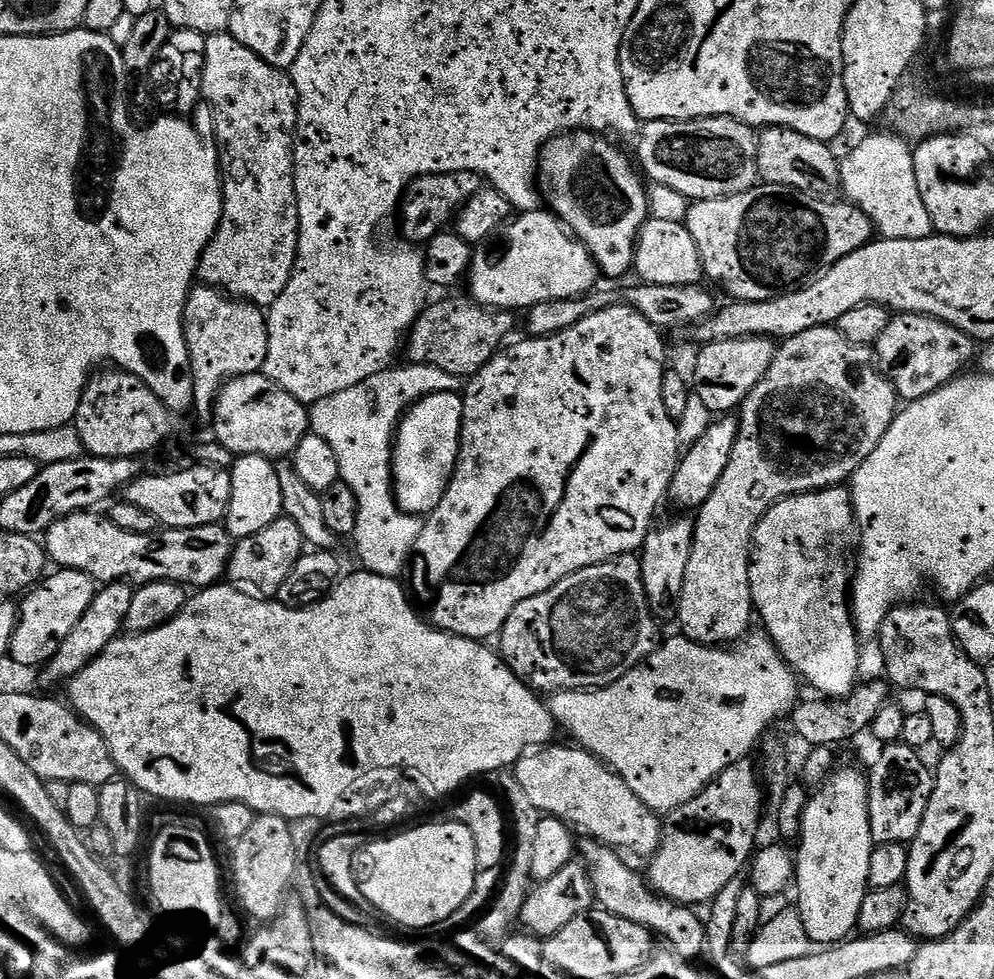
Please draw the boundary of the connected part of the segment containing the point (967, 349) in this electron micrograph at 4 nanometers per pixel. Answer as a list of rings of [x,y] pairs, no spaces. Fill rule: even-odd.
[[[900,314],[889,319],[886,330],[874,345],[874,356],[889,382],[896,387],[896,395],[901,401],[911,402],[921,400],[926,394],[938,390],[944,384],[950,383],[955,377],[965,371],[968,363],[973,363],[974,341],[962,330],[950,326],[946,322],[936,320],[933,316],[917,316],[915,314]]]

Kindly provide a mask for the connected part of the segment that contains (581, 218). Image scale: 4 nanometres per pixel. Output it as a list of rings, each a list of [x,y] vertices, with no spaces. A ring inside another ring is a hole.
[[[587,130],[561,134],[549,140],[540,149],[538,187],[543,203],[552,215],[557,216],[564,227],[588,247],[588,253],[592,255],[597,269],[603,275],[605,272],[608,276],[624,276],[634,268],[636,239],[650,216],[650,192],[647,187],[644,189],[645,177],[638,171],[633,157],[631,160],[618,145],[611,142],[616,143],[607,135]]]

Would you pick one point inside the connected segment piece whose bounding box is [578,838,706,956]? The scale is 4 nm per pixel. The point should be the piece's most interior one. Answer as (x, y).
(617, 888)

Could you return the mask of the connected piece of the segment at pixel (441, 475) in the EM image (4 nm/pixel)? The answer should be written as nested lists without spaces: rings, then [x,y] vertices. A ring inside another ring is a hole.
[[[432,392],[404,413],[392,454],[392,490],[403,512],[424,518],[442,502],[460,460],[463,421],[464,397],[460,392]]]

